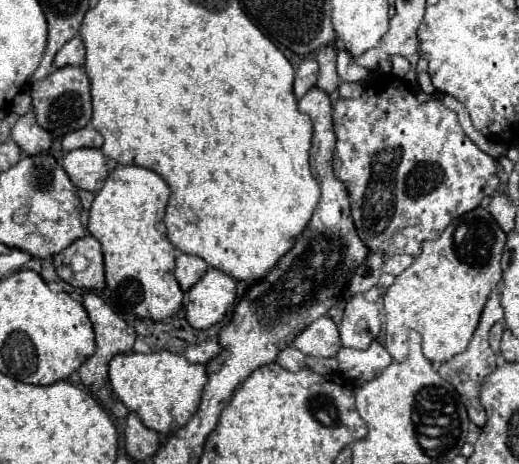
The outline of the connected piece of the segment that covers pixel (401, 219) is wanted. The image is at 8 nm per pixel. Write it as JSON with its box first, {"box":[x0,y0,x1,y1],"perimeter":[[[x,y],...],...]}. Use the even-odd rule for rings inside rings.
{"box":[334,77,498,257],"perimeter":[[[388,77],[386,81],[382,79],[378,85],[374,85],[374,87],[368,87],[364,93],[362,93],[362,97],[358,97],[358,99],[340,99],[336,105],[334,105],[334,131],[336,131],[336,151],[334,151],[334,175],[348,187],[348,191],[350,191],[350,197],[352,197],[352,217],[354,217],[354,221],[356,221],[356,229],[358,229],[358,237],[364,241],[364,245],[368,247],[368,249],[384,249],[384,253],[386,255],[396,255],[400,253],[407,253],[410,255],[410,250],[415,249],[417,241],[417,255],[412,255],[416,257],[419,255],[421,251],[421,243],[426,240],[436,240],[438,239],[438,235],[456,219],[456,217],[460,217],[460,215],[464,215],[464,213],[468,213],[468,211],[472,211],[472,209],[476,209],[478,205],[480,205],[480,201],[486,197],[486,195],[494,195],[496,193],[496,189],[498,189],[498,177],[496,177],[496,169],[498,169],[498,165],[496,165],[496,161],[492,159],[492,157],[488,157],[486,153],[482,153],[468,137],[466,137],[466,133],[460,129],[460,125],[458,125],[458,119],[456,119],[456,113],[454,111],[450,111],[450,109],[446,109],[440,101],[436,101],[436,99],[430,99],[428,103],[420,103],[416,97],[414,97],[414,93],[406,87],[406,83],[402,81],[402,79],[398,79],[398,77]]]}

